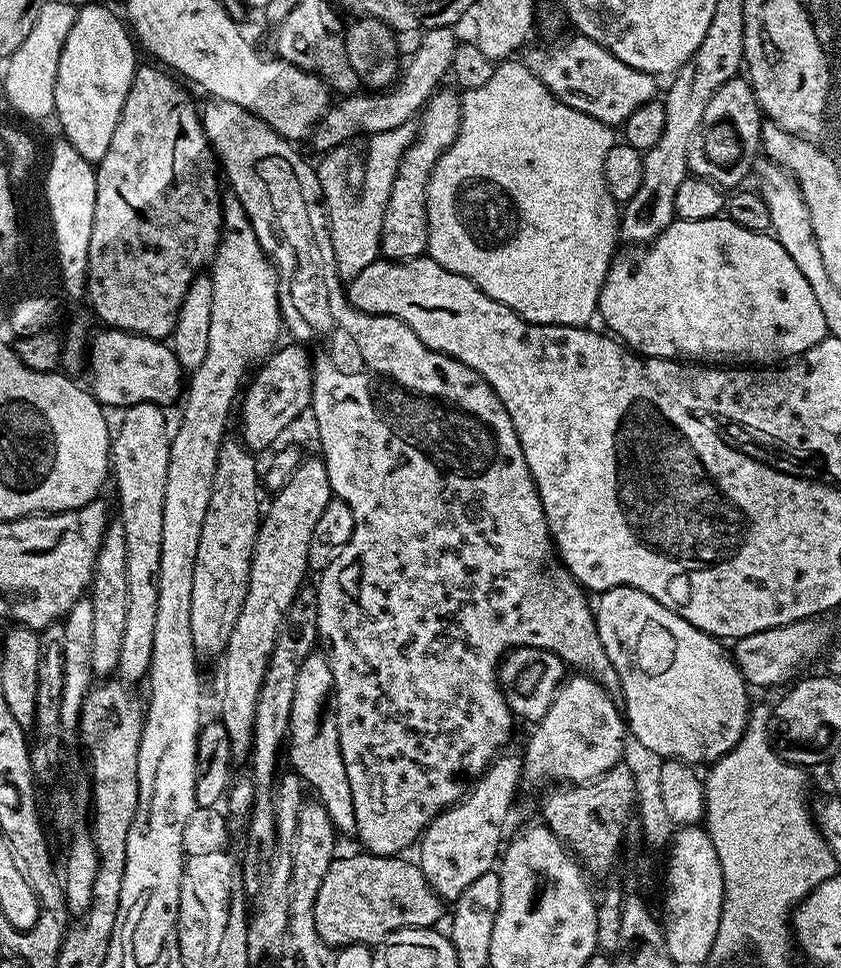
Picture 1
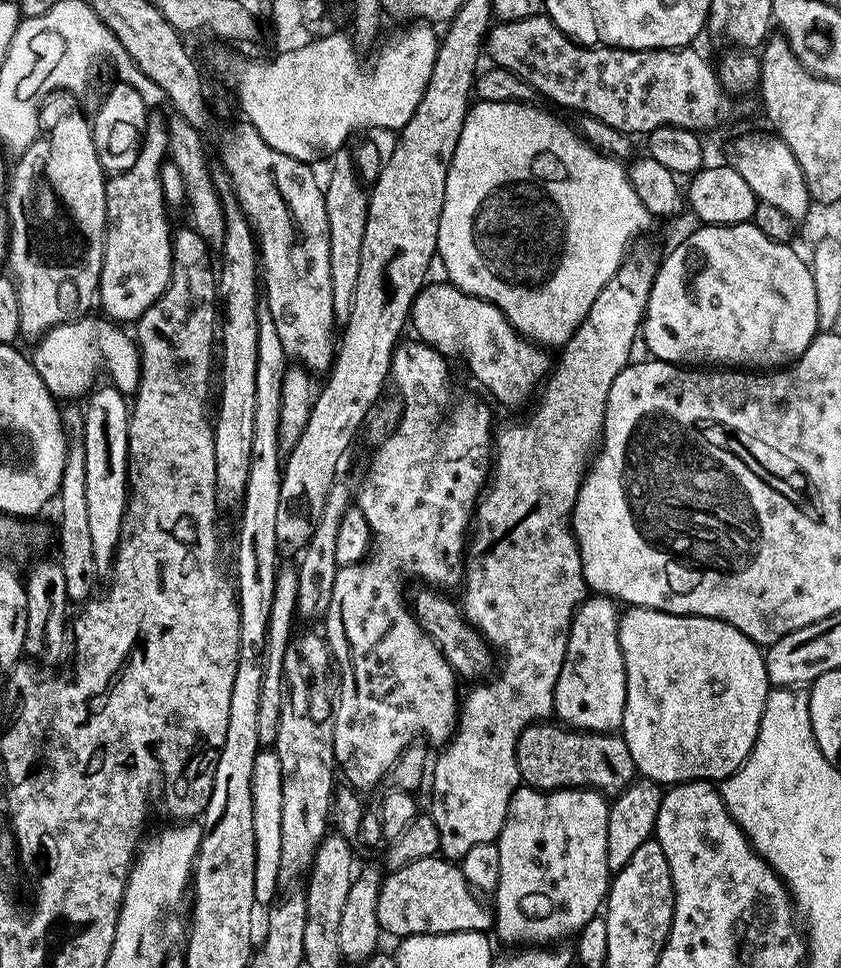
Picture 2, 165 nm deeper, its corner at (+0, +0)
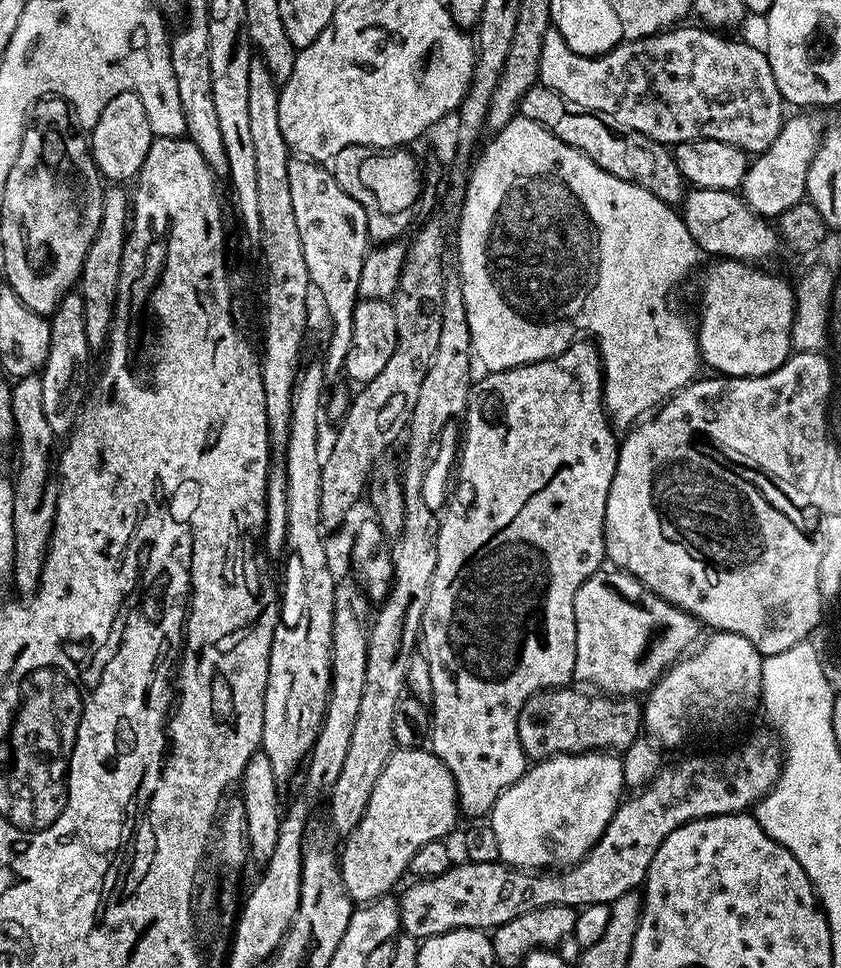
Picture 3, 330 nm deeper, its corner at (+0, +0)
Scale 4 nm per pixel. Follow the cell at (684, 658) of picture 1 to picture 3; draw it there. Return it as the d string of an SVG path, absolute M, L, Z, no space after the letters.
M713 631L711 635L712 637L704 645L701 643L695 650L681 656L660 677L660 681L646 693L648 701L645 699L642 704L643 731L665 749L678 747L688 735L698 731L699 728L724 728L727 724L732 724L746 715L747 712L752 712L755 708L757 711L761 703L762 657L760 652L746 638L742 638L742 634Z

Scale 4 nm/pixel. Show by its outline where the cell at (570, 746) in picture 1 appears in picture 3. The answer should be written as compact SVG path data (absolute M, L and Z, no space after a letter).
M601 570L594 573L590 578L586 578L586 582L582 582L582 586L578 586L578 594L574 594L575 679L597 684L601 693L613 698L632 698L637 694L647 693L648 689L655 686L660 677L697 643L696 635L702 631L702 625L689 612L674 607L658 594L651 592L641 580L630 573L611 571Z

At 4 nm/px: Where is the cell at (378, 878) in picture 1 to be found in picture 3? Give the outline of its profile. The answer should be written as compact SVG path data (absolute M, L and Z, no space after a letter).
M771 731L768 732L758 733L741 751L714 756L688 756L685 760L674 761L673 764L665 763L649 784L629 795L621 803L610 818L602 838L598 838L596 845L581 858L579 864L573 864L563 870L521 870L509 867L503 862L463 862L464 864L457 863L447 868L434 878L412 882L412 885L398 896L401 929L407 935L417 938L441 936L443 932L453 932L455 928L493 930L519 915L526 914L527 911L552 905L564 905L575 910L583 908L585 904L610 905L627 892L637 891L648 876L650 862L654 862L658 846L662 846L662 842L666 842L666 838L674 830L678 830L678 826L707 816L748 812L775 786L782 767L782 744Z

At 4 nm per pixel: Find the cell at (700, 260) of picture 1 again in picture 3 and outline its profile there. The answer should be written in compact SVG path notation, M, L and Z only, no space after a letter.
M727 258L717 259L712 262L708 268L708 273L704 276L704 293L701 294L700 300L704 305L700 308L700 324L695 325L696 341L700 343L700 358L705 365L712 367L713 373L721 376L765 376L774 370L778 370L778 366L782 366L792 355L794 347L792 344L792 327L795 320L796 308L796 293L793 285L787 284L780 276L775 276L772 272L763 272L763 267L757 266L752 262L745 262L743 260L730 260Z

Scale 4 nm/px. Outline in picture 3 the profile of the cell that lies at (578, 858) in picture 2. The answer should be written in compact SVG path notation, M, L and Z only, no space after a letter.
M608 750L603 752L579 752L577 756L552 756L549 760L533 763L524 776L518 778L518 782L514 782L507 790L500 793L500 798L494 802L492 807L490 823L494 834L498 834L500 860L511 867L521 870L563 870L573 864L579 864L581 858L596 845L598 838L602 838L610 818L616 812L616 809L620 807L625 792L622 759L619 755Z

